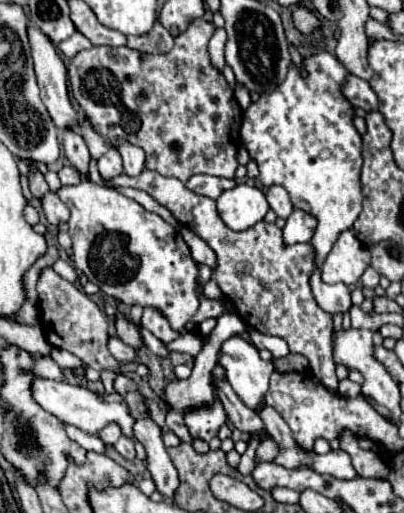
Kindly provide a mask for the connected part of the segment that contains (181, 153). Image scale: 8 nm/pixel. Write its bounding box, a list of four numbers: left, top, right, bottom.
[69,19,243,183]

